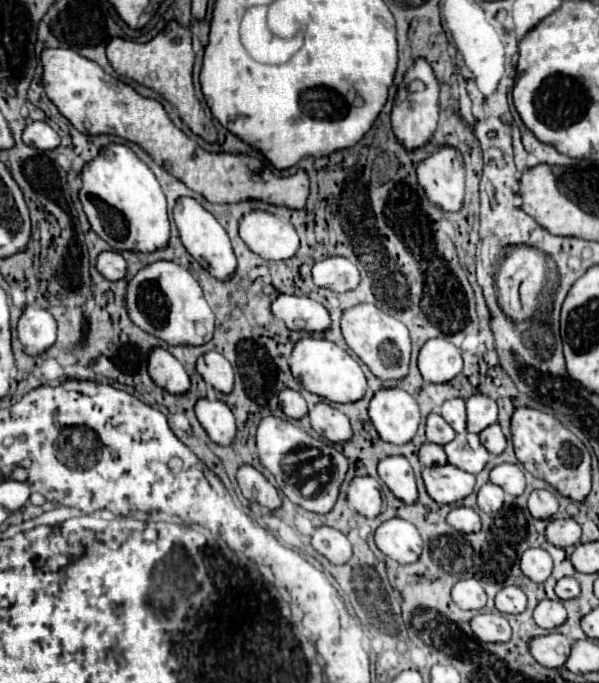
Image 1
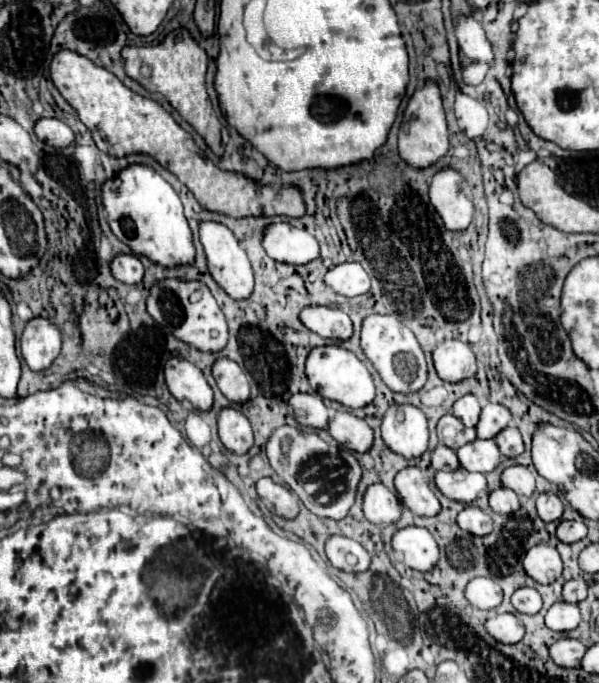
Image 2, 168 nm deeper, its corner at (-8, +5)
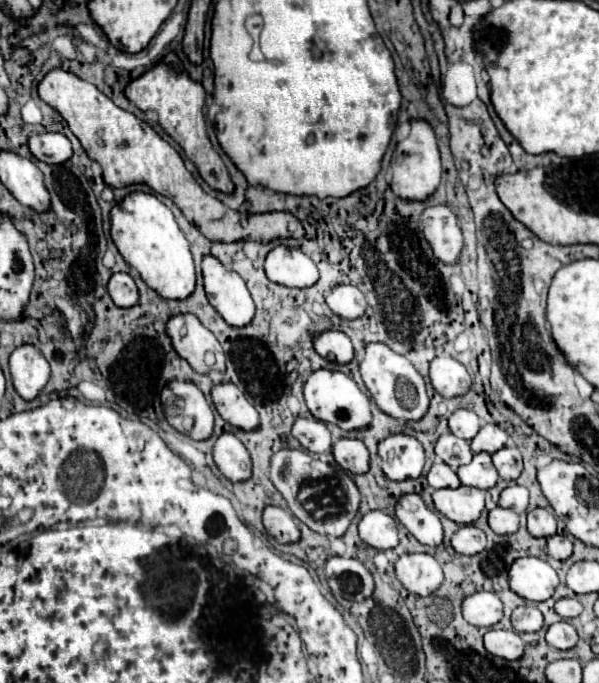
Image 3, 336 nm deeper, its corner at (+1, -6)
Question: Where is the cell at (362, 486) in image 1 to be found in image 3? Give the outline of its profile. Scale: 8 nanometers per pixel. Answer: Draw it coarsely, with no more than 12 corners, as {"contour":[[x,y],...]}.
{"contour":[[381,510],[359,522],[359,536],[377,550],[395,548],[397,522]]}

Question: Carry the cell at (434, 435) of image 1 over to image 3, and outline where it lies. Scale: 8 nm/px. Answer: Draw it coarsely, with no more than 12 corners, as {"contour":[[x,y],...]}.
{"contour":[[439,436],[435,454],[453,470],[471,460],[467,440]]}

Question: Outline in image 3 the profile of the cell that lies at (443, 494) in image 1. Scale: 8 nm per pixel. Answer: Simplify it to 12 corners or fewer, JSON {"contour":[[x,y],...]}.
{"contour":[[439,488],[435,508],[457,524],[471,524],[485,508],[485,492]]}

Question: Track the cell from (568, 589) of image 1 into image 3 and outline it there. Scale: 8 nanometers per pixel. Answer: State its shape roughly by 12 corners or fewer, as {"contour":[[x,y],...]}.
{"contour":[[561,598],[555,612],[561,618],[579,616],[583,610],[577,598]]}

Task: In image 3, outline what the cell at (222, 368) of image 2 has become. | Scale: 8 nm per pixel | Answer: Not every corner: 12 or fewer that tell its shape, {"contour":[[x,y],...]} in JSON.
{"contour":[[235,384],[211,390],[217,412],[243,430],[257,428],[257,410]]}

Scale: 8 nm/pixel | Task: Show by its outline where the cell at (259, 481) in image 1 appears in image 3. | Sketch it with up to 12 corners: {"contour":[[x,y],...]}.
{"contour":[[265,506],[265,530],[277,542],[299,540],[293,514]]}

